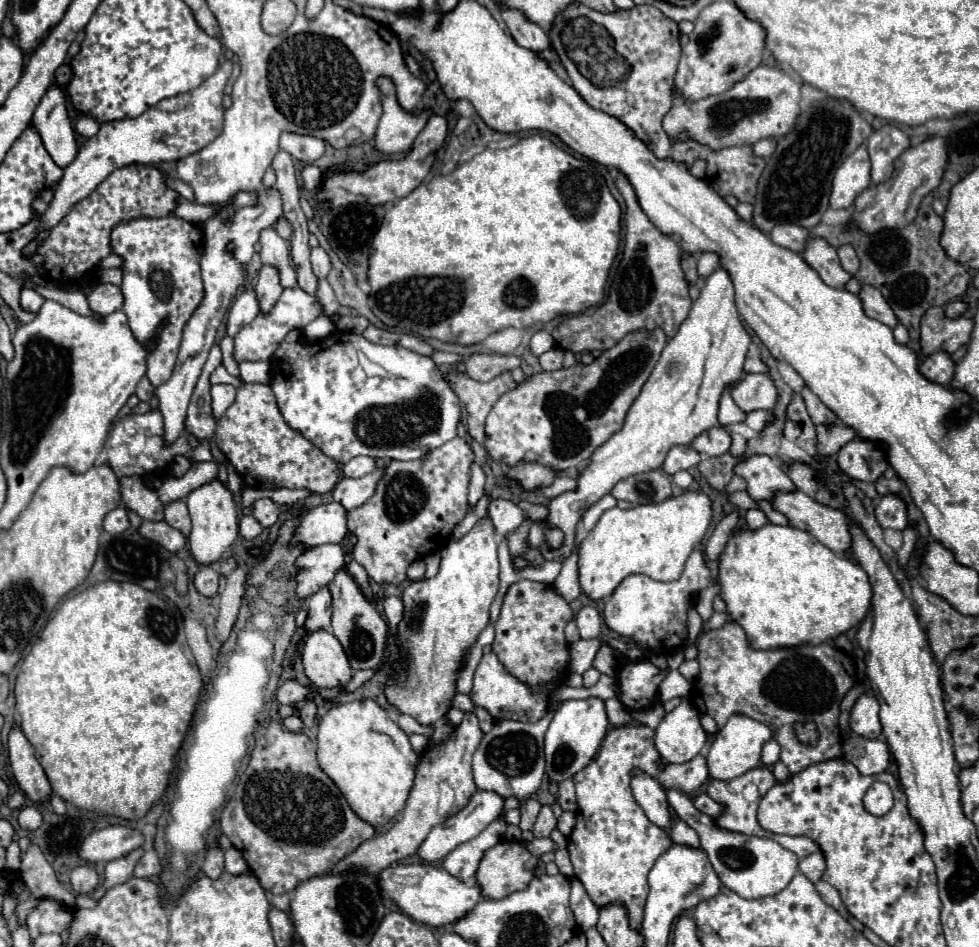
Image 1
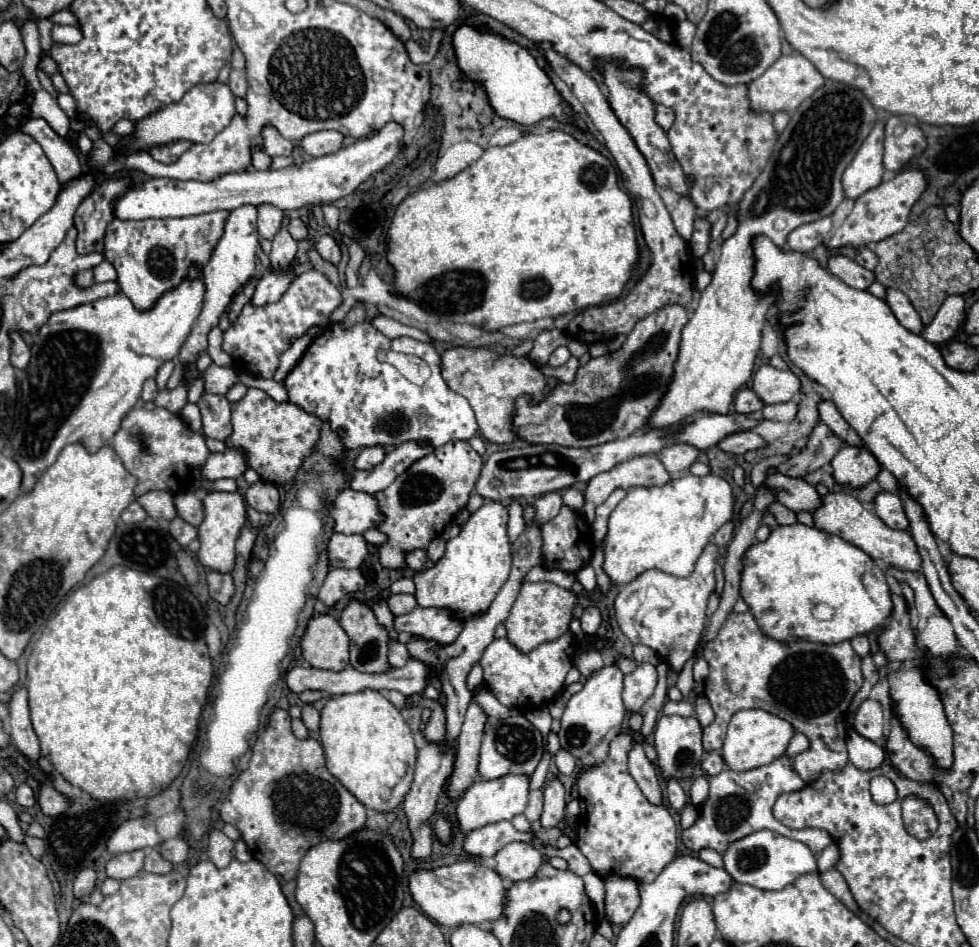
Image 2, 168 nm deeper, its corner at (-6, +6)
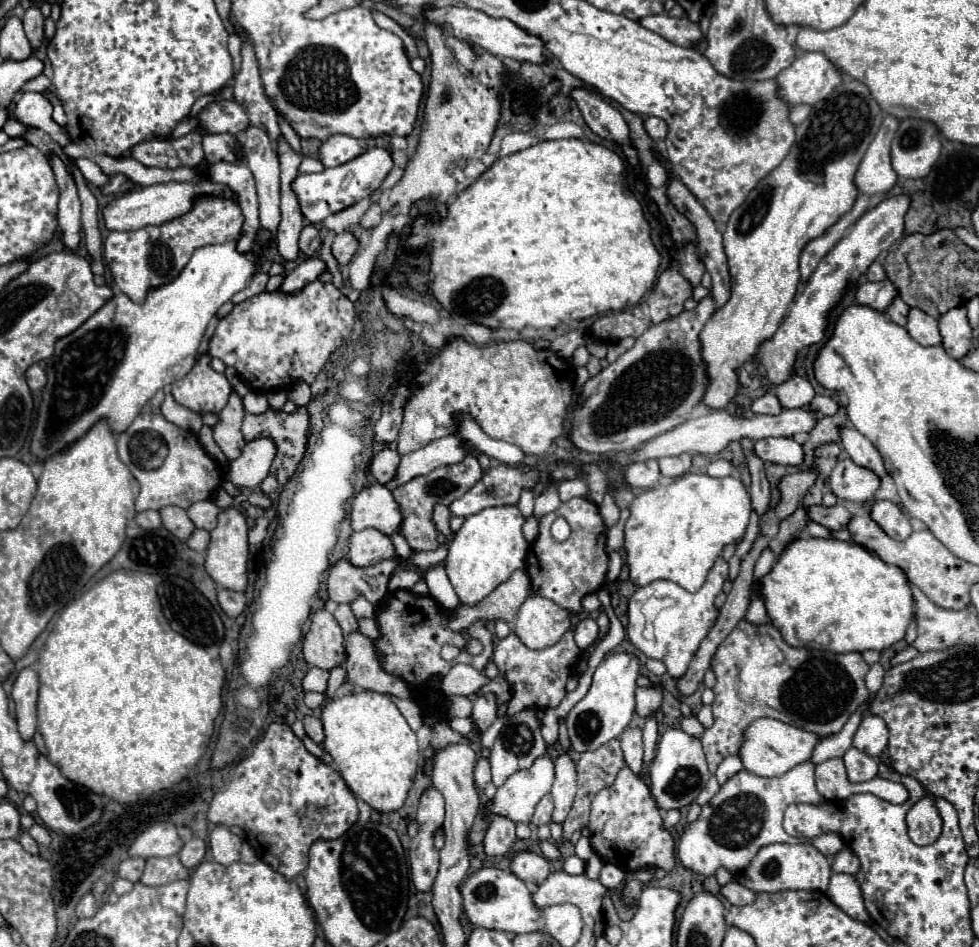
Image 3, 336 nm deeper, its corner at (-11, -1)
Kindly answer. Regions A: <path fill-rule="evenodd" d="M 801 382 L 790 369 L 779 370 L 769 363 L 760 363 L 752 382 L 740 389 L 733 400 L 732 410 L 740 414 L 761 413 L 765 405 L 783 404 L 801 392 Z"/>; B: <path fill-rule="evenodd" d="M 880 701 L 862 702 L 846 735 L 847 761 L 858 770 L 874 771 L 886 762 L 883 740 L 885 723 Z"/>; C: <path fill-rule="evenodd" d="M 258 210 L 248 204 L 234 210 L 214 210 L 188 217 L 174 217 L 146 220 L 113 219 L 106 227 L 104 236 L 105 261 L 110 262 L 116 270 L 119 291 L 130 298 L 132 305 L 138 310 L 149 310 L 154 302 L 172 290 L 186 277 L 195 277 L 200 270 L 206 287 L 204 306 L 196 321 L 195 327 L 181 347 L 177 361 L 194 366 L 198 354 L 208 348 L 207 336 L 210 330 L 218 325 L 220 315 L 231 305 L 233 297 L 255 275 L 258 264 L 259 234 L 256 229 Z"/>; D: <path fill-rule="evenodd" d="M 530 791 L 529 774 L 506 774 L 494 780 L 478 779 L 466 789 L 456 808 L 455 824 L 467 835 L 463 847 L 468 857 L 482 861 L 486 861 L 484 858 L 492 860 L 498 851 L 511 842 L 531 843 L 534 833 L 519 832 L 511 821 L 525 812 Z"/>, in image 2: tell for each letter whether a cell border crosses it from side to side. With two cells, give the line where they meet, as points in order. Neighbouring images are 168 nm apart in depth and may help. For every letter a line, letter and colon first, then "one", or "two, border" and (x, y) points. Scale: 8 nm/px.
A: two, border (748, 385), (756, 394), (765, 404)
B: two, border (852, 725), (866, 738), (881, 742)
C: two, border (230, 211), (225, 220), (222, 234), (202, 269)
D: two, border (510, 821), (502, 819), (486, 823), (473, 829), (467, 835)

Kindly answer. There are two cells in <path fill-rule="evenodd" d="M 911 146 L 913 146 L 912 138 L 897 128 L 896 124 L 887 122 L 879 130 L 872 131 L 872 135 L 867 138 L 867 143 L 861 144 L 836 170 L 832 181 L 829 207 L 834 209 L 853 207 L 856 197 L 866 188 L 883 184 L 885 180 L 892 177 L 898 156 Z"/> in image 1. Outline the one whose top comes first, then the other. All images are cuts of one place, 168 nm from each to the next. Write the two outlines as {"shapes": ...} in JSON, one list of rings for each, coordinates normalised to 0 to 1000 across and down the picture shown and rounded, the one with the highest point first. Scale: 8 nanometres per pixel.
{"shapes":[[[[906,129],[886,146],[886,159],[890,172],[890,195],[902,194],[911,187],[917,165],[933,154],[933,148],[915,131]]],[[[879,152],[854,180],[847,208],[847,219],[871,219],[874,208],[890,197],[890,172],[886,153]]]]}

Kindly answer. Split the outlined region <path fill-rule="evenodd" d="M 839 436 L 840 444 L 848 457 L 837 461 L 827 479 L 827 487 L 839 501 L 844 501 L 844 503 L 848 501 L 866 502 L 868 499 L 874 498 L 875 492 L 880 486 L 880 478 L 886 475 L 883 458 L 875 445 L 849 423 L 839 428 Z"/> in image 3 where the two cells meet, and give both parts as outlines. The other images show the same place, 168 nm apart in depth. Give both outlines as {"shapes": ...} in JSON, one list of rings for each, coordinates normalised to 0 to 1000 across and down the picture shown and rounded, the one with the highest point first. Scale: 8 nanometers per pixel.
{"shapes":[[[[867,447],[857,452],[857,460],[860,473],[874,491],[890,495],[899,505],[905,502],[902,484],[886,461],[879,459]]],[[[869,484],[858,485],[845,506],[845,514],[862,531],[885,530],[899,513],[899,504],[886,493],[878,493]]]]}

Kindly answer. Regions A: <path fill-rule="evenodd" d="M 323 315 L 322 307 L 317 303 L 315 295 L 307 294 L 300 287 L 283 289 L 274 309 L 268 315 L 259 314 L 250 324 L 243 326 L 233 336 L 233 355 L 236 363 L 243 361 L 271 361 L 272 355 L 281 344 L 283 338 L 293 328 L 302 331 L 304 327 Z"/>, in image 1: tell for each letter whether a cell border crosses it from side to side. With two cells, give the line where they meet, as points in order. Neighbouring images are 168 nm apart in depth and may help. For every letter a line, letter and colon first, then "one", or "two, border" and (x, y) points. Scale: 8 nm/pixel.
A: one

